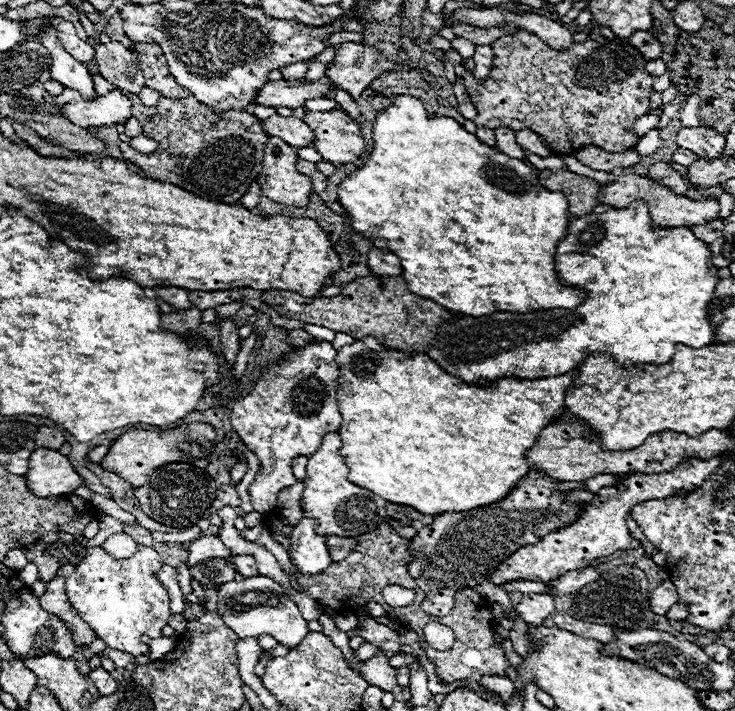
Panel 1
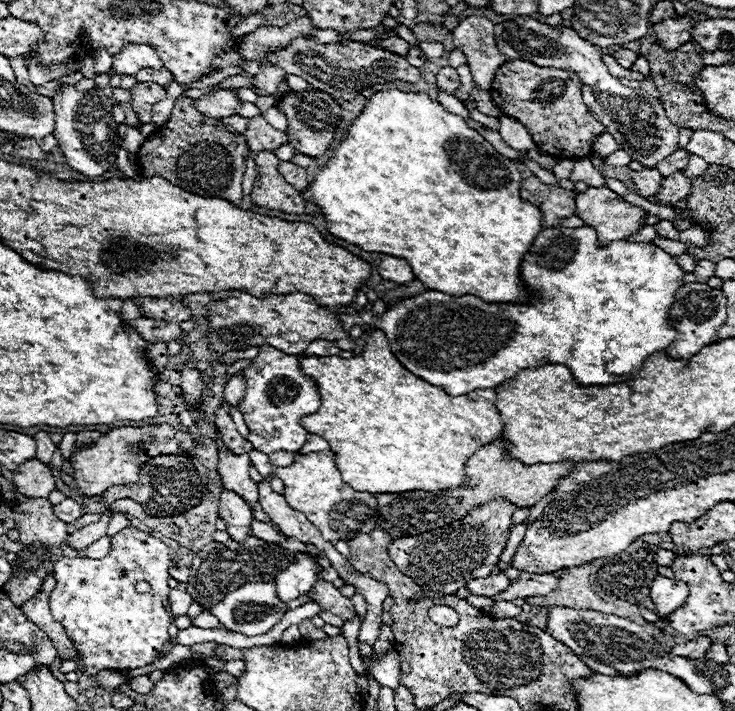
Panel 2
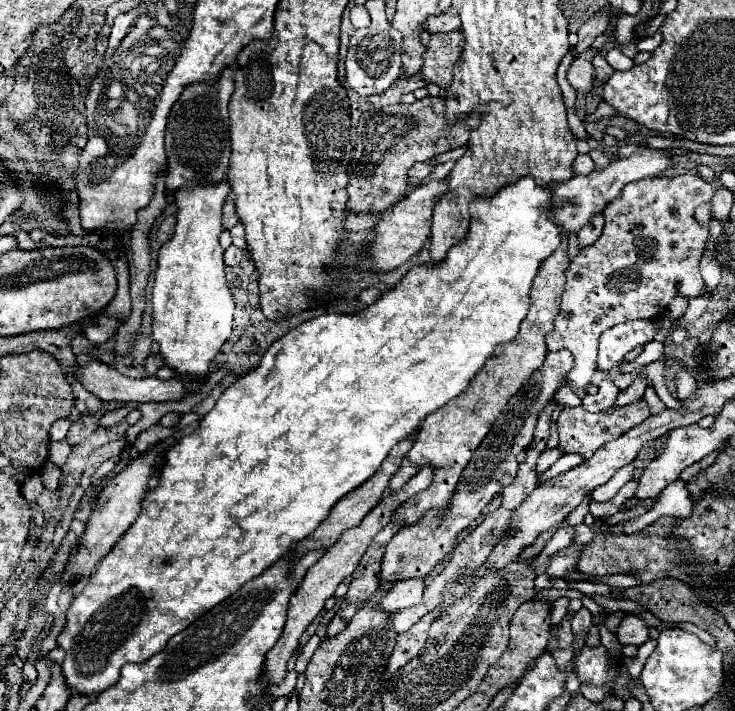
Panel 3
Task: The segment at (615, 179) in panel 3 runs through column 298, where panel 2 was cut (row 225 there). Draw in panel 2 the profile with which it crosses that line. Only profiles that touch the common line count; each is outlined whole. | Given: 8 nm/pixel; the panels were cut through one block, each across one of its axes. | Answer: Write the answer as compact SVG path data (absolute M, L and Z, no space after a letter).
M388 88L388 90L376 92L366 102L362 114L348 128L346 138L336 146L332 158L328 158L328 164L314 176L314 182L306 188L306 194L322 210L322 216L326 220L326 230L332 236L342 238L366 252L380 252L380 254L404 258L412 266L414 278L420 280L430 290L440 290L440 292L456 294L456 296L472 294L486 302L526 302L528 296L520 284L518 266L522 262L522 256L530 250L532 240L542 230L542 224L540 224L542 212L536 206L532 206L530 202L524 202L520 198L520 182L522 182L522 176L520 176L516 164L512 160L508 160L506 156L498 154L492 148L492 144L484 140L484 136L480 136L474 128L470 128L466 124L466 120L462 116L444 110L442 104L430 100L428 94L424 94L424 92L402 92L396 88Z

